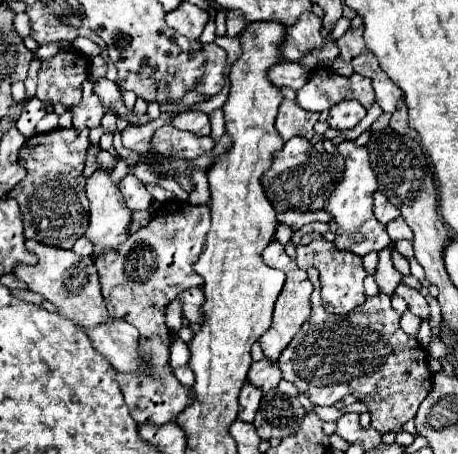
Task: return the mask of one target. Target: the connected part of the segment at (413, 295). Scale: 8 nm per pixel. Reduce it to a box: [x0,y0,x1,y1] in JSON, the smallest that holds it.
[394,283,430,321]

